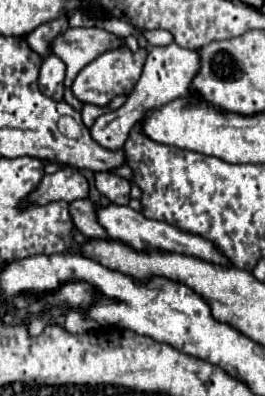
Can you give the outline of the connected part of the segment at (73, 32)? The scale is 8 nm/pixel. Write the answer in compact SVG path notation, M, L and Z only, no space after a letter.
M69 27L65 33L57 35L51 41L51 53L57 55L65 65L67 65L67 77L65 77L65 101L81 111L83 105L71 95L69 91L69 83L73 83L73 75L77 75L77 71L81 71L81 67L89 65L97 55L101 55L101 51L105 51L105 47L113 47L113 43L121 43L123 39L107 33L105 29L99 27Z

